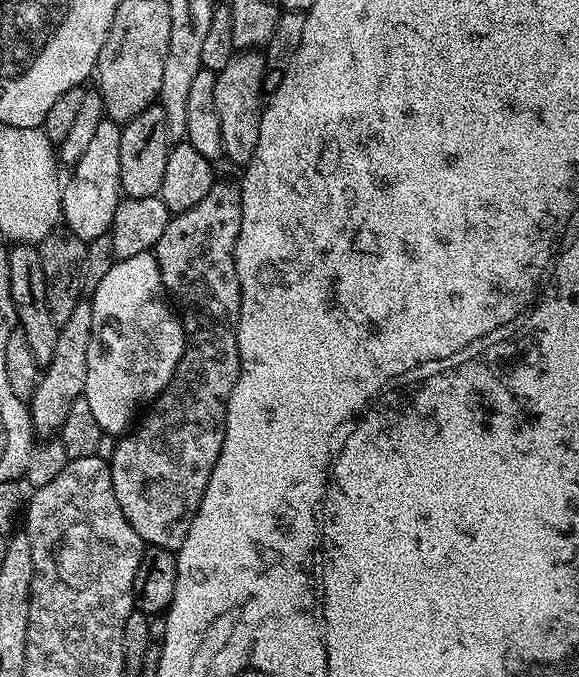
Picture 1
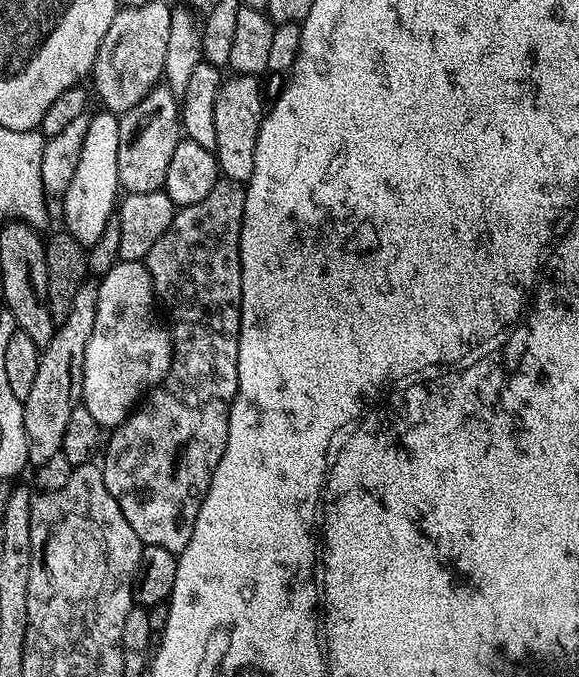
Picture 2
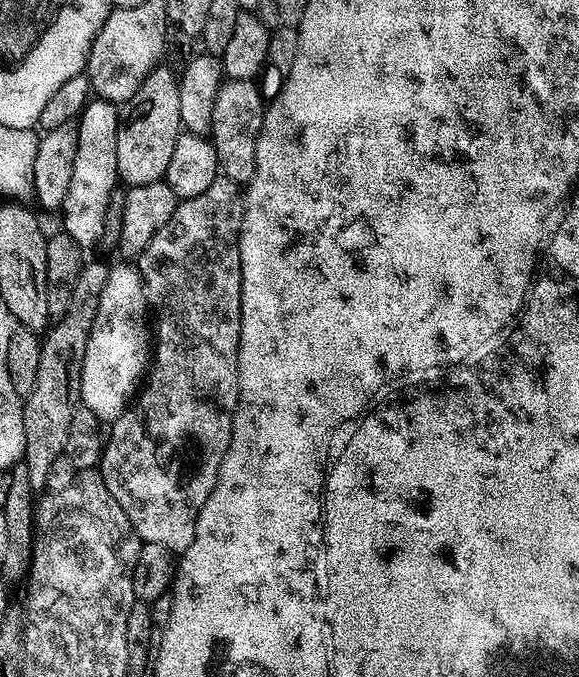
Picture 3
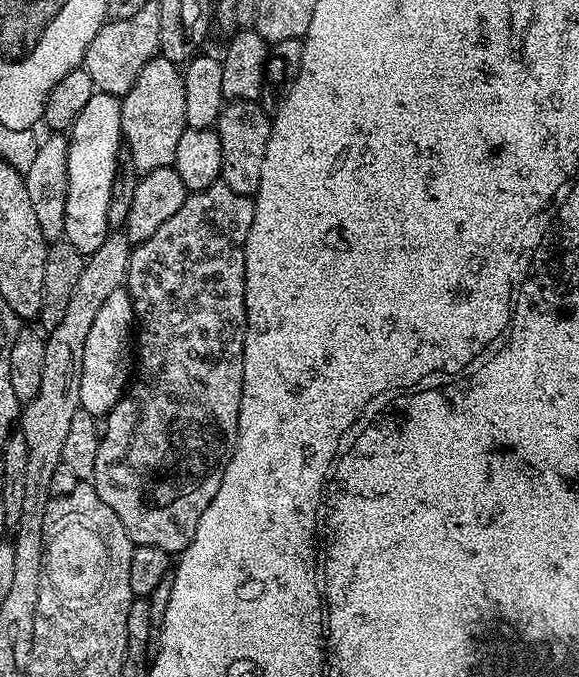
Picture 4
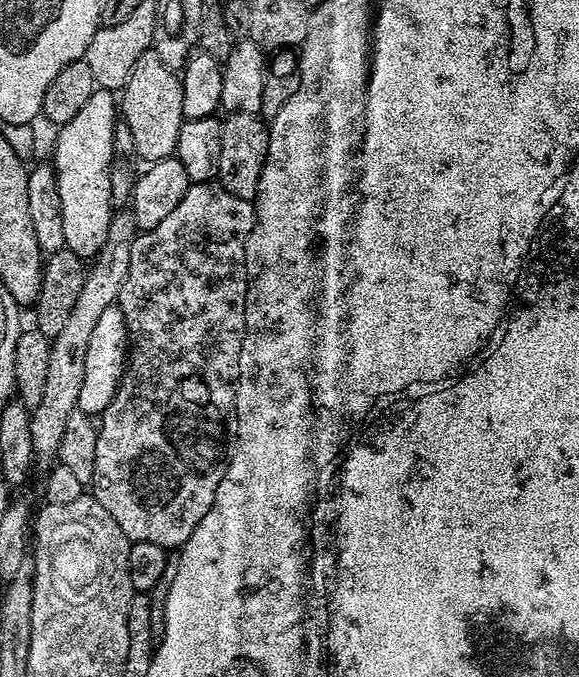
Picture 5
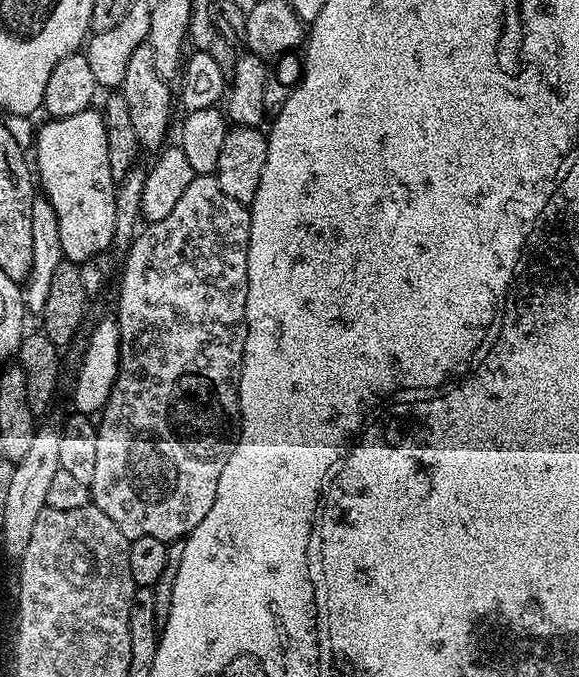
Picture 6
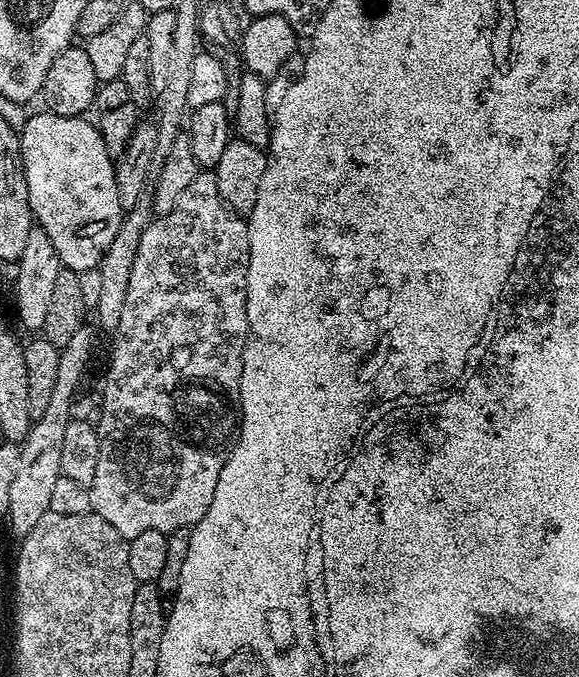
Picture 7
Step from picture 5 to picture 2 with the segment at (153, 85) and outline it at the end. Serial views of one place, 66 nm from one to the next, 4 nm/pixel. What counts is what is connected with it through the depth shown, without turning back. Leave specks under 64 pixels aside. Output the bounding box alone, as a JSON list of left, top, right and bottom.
[118,82,182,194]

